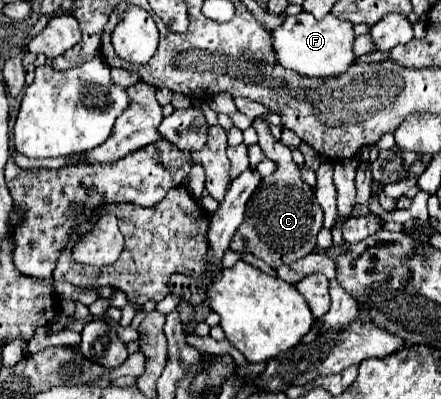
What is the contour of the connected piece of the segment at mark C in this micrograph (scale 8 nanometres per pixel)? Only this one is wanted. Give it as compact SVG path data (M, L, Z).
M257 116L253 120L253 128L257 130L259 146L263 148L265 156L277 162L277 170L275 174L263 178L261 186L257 186L253 192L253 198L245 210L245 220L231 240L231 250L251 252L265 260L271 268L277 268L281 264L291 264L315 250L317 232L323 226L323 210L315 200L309 184L301 180L299 166L293 162L291 150L281 140L273 138L269 122Z

